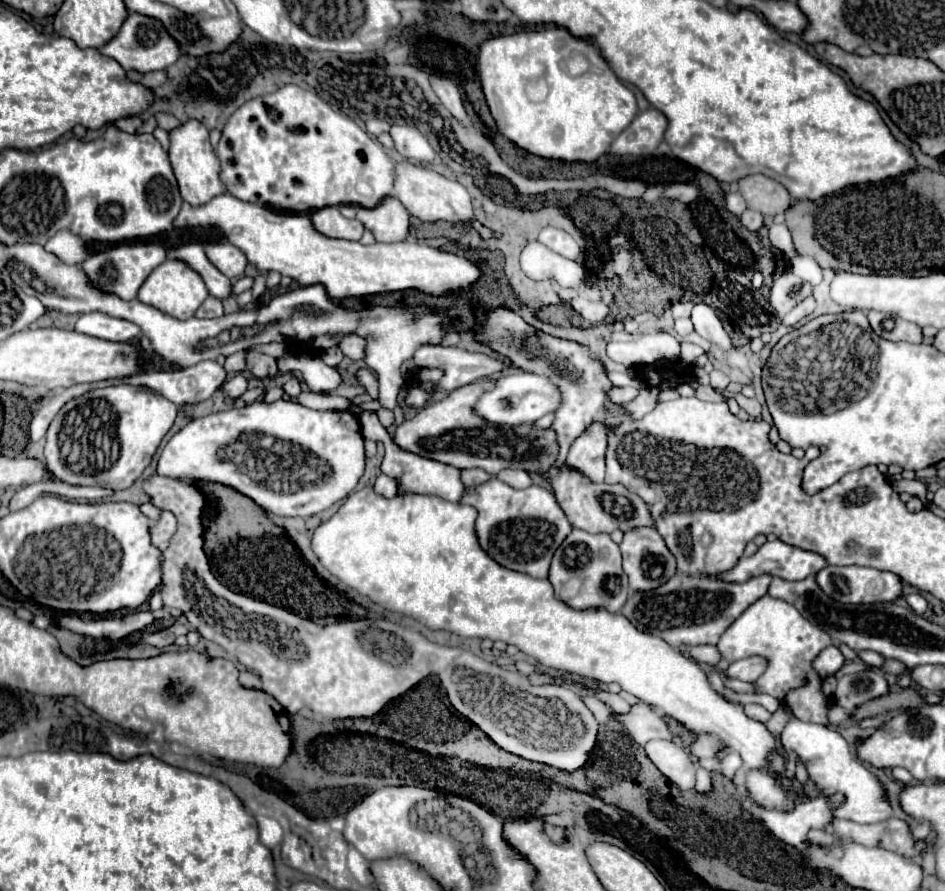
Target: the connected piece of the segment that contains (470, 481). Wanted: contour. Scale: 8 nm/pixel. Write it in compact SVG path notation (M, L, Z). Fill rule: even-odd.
M463 469L461 479L463 479L465 487L477 487L477 485L489 481L491 475L487 471L481 471L481 469Z

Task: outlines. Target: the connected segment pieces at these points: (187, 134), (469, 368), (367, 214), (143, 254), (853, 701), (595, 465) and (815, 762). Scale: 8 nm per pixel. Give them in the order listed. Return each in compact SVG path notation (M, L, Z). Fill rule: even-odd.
M187 119L179 127L169 131L169 161L179 181L181 197L191 205L203 205L213 197L225 193L223 183L219 179L219 161L209 143L207 127L197 119Z
M419 347L413 355L413 361L419 369L439 369L443 373L443 377L435 385L439 391L455 391L463 385L477 383L483 377L493 377L503 369L503 365L497 359L491 359L483 353L467 353L457 347Z
M387 195L377 207L355 207L357 219L375 235L377 241L403 241L409 233L409 213L397 197Z
M135 243L135 245L117 245L111 247L107 251L95 253L91 255L85 263L83 269L87 273L87 277L91 279L91 283L103 291L113 291L115 295L119 295L121 299L129 301L137 297L139 287L143 285L143 281L149 277L149 273L161 265L167 259L167 249L161 245L153 245L153 243Z
M863 671L853 675L843 675L837 681L835 691L835 703L843 709L857 709L859 705L877 699L881 695L889 693L889 685L885 677L879 671Z
M591 425L573 445L567 457L571 469L581 471L589 481L603 483L605 477L605 449L607 449L607 431L603 425Z
M789 719L781 731L781 749L785 753L795 751L797 759L805 763L809 779L819 787L823 797L833 797L841 793L845 801L833 811L837 819L849 819L855 823L879 823L891 817L891 805L885 799L885 791L881 789L877 777L869 773L849 751L847 741L831 727L805 723L799 719Z

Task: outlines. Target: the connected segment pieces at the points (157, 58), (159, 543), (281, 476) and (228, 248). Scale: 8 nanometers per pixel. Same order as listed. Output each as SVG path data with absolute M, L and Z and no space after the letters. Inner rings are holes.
M137 13L129 15L125 23L121 25L121 31L113 39L109 39L109 43L99 47L99 51L101 55L115 59L125 71L139 71L139 73L167 69L181 57L179 45L169 37L165 27L159 21L145 15L137 15Z
M163 511L161 518L151 527L151 543L159 549L165 549L175 531L175 525L177 525L176 517L169 511Z
M291 401L249 403L221 413L211 413L189 421L165 445L157 473L173 479L207 479L229 485L251 497L265 511L283 517L311 517L345 499L359 483L365 467L363 435L359 417L351 411L313 411ZM267 439L273 441L269 447Z
M209 243L205 245L207 259L229 279L237 279L245 273L247 257L231 243Z

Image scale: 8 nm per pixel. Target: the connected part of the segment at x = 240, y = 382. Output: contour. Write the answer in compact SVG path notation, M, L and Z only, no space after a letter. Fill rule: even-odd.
M235 375L223 385L223 395L227 401L239 399L245 391L247 391L247 379L243 375Z

